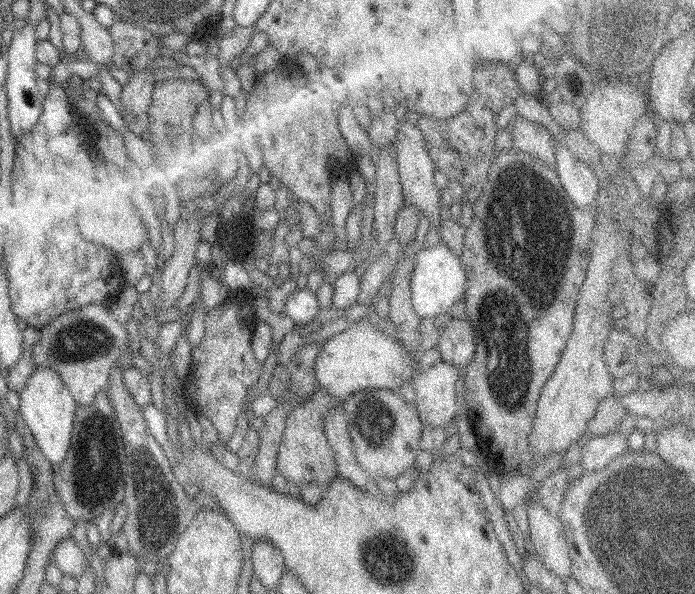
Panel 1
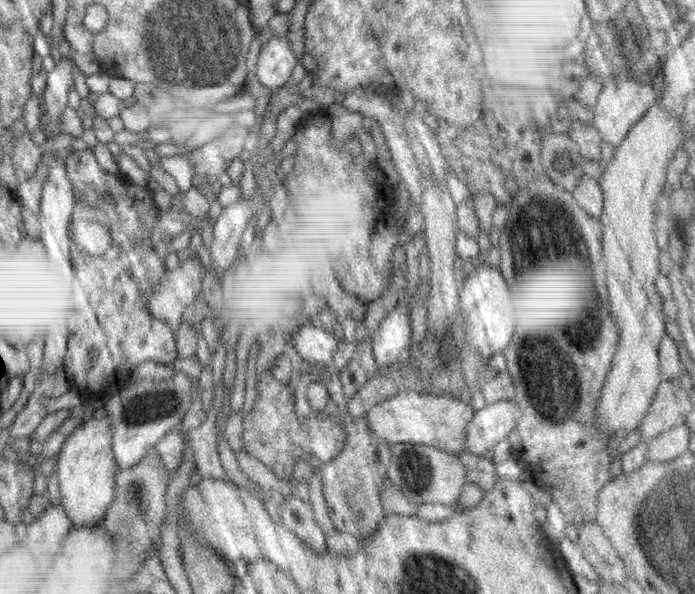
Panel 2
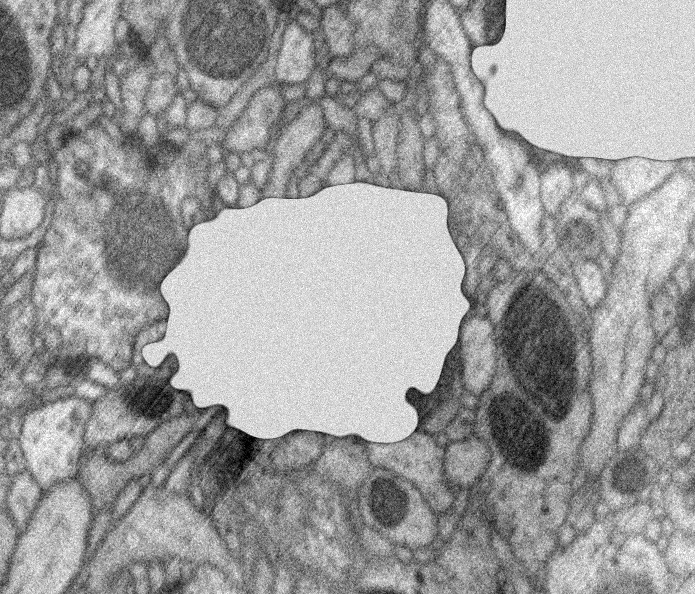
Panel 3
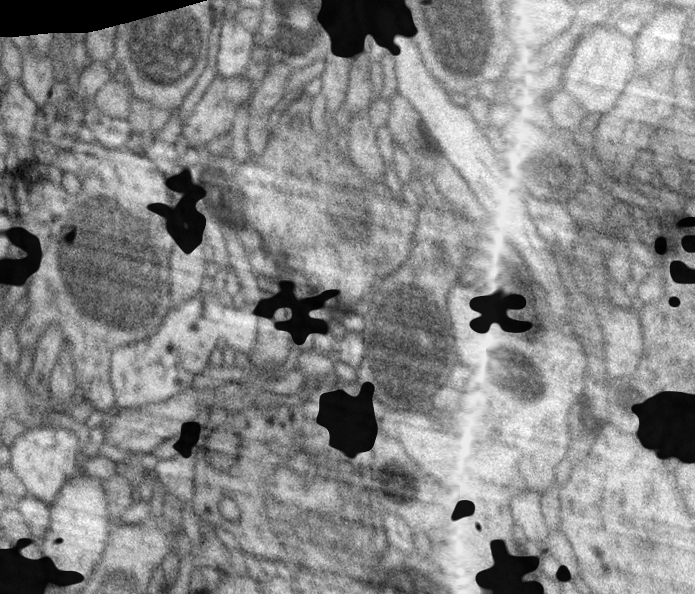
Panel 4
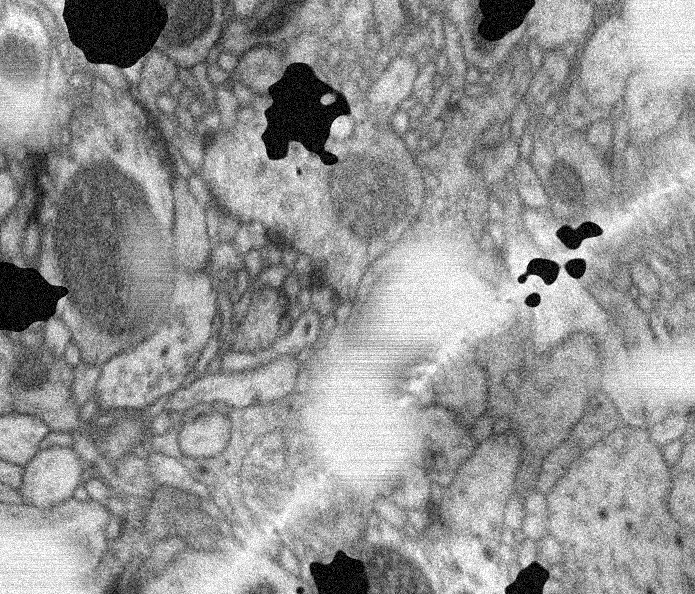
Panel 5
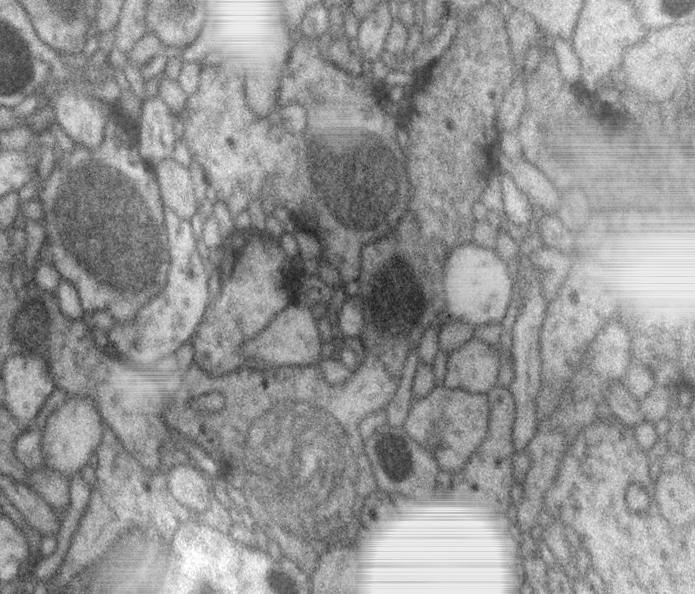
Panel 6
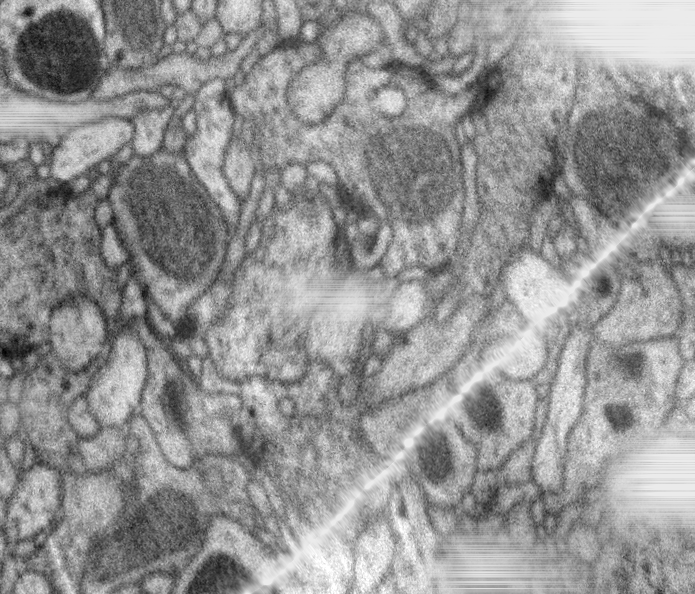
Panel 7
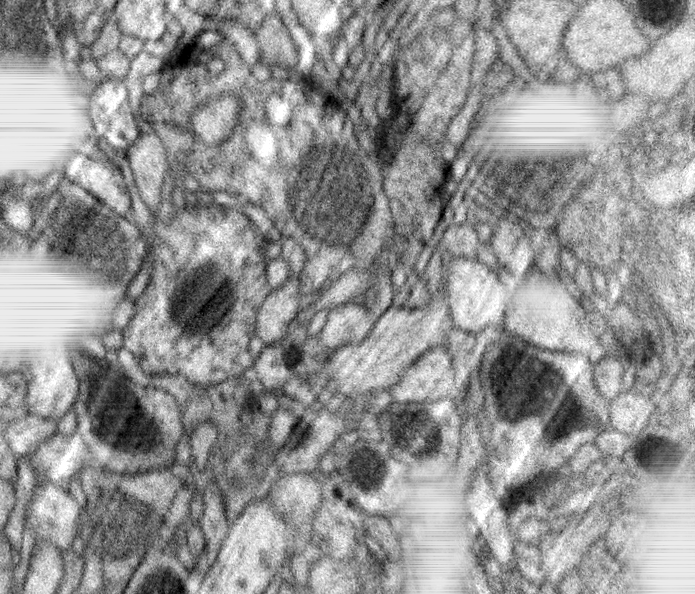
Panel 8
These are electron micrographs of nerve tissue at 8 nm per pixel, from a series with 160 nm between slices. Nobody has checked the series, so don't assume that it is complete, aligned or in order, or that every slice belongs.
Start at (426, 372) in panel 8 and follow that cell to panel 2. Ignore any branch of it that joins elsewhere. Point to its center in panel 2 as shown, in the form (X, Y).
(491, 422)

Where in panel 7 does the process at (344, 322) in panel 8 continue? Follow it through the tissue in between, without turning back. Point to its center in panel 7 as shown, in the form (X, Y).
(407, 306)

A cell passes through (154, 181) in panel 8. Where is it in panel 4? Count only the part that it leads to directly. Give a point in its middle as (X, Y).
(188, 264)

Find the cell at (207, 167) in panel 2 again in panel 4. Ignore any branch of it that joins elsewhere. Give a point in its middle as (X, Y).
(213, 115)

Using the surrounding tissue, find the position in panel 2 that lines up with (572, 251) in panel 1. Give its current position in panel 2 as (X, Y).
(592, 265)

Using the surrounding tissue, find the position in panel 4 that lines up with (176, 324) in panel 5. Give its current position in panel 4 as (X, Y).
(184, 326)

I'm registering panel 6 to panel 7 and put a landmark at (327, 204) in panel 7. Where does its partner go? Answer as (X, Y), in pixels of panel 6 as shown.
(275, 212)

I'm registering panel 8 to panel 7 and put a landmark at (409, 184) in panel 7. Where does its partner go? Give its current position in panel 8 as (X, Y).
(324, 212)

